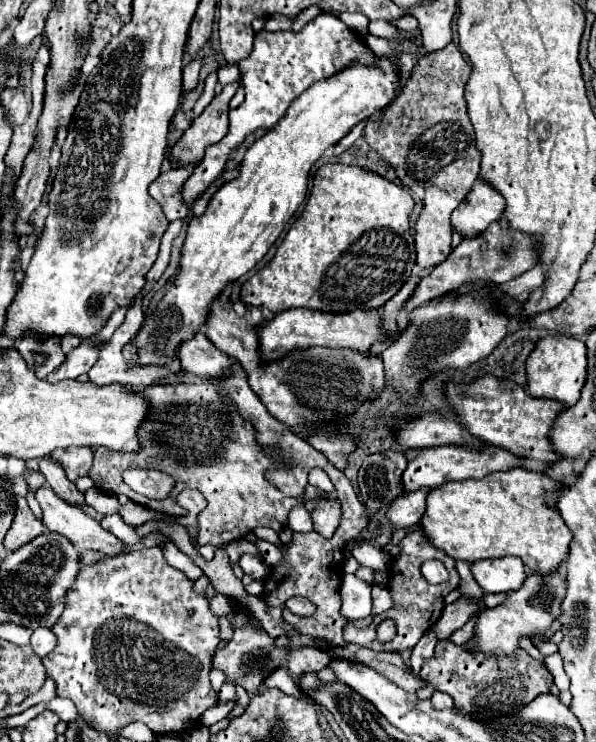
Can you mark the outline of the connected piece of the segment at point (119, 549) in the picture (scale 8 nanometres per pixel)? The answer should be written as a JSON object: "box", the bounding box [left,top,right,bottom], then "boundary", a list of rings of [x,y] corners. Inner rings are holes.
{"box":[35,488,127,558],"boundary":[[[39,488],[39,492],[35,494],[35,498],[41,504],[41,510],[43,510],[41,520],[49,528],[49,532],[63,534],[69,542],[75,542],[75,546],[79,550],[95,550],[95,552],[99,552],[103,556],[109,556],[109,558],[115,556],[115,554],[125,554],[127,552],[125,544],[119,538],[115,538],[111,532],[103,530],[101,524],[95,522],[93,518],[89,518],[87,514],[83,514],[83,510],[79,510],[79,508],[63,502],[51,488]]]}

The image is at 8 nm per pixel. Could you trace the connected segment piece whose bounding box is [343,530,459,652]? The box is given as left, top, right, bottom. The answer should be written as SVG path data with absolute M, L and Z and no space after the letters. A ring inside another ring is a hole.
M421 530L409 532L409 534L401 540L401 548L403 548L401 556L391 562L391 580L389 580L389 582L391 582L391 590L389 590L389 592L391 592L391 596L393 596L395 606L393 606L391 610L387 610L387 612L375 616L375 620L373 620L373 624L371 624L369 628L359 630L359 628L353 628L351 624L347 624L347 626L345 626L345 632L343 632L347 642L359 644L359 646L365 646L365 648L371 648L371 650L381 648L381 650L385 650L385 652L403 652L403 650L411 650L411 648L419 642L419 638L421 638L427 630L431 630L431 626L439 620L439 616L441 616L441 612L443 612L443 598L445 598L451 590L455 590L457 584L459 584L459 574L457 574L457 570L455 570L455 560L453 560L451 556L447 556L445 552L433 548L433 546L425 540L425 536L423 536ZM427 560L441 560L441 562L445 564L447 572L449 572L449 580L443 582L443 584L437 584L437 586L429 584L429 582L421 576L421 572L419 572L419 562L427 562ZM383 620L393 620L397 634L395 634L393 640L389 640L389 642L385 642L385 644L379 646L377 626L379 626Z

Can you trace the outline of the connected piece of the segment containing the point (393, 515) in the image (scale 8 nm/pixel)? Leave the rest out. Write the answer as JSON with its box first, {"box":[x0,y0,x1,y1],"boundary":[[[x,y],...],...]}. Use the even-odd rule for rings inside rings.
{"box":[387,490,431,530],"boundary":[[[417,490],[399,496],[387,510],[387,518],[393,522],[397,530],[419,524],[421,516],[425,514],[425,498],[431,490]]]}

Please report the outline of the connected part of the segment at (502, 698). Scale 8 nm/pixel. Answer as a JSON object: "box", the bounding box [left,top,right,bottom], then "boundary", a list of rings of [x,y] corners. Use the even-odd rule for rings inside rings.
{"box":[421,638,553,720],"boundary":[[[475,638],[461,646],[449,640],[437,642],[435,654],[429,660],[425,660],[421,668],[421,678],[425,678],[429,686],[447,692],[455,700],[455,710],[471,714],[479,720],[491,720],[499,714],[519,710],[539,694],[549,692],[553,676],[541,666],[539,660],[531,658],[523,649],[518,649],[511,656],[497,653],[489,658],[489,654],[483,654],[475,648]]]}

